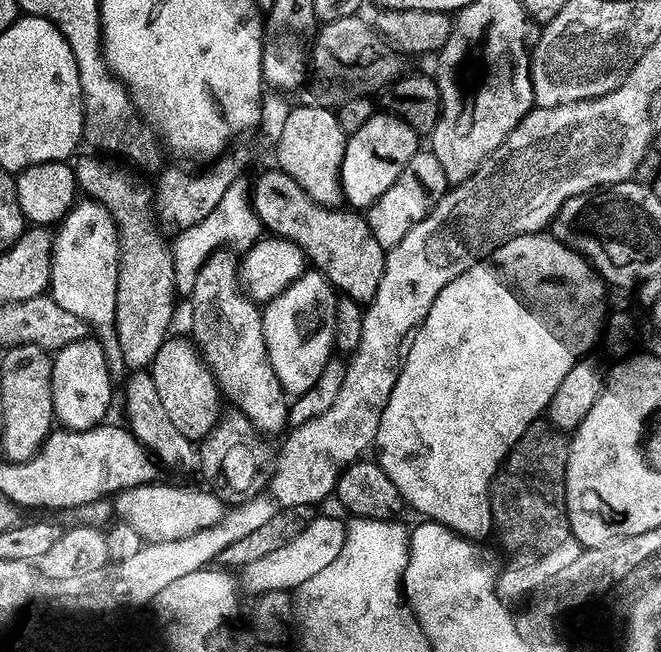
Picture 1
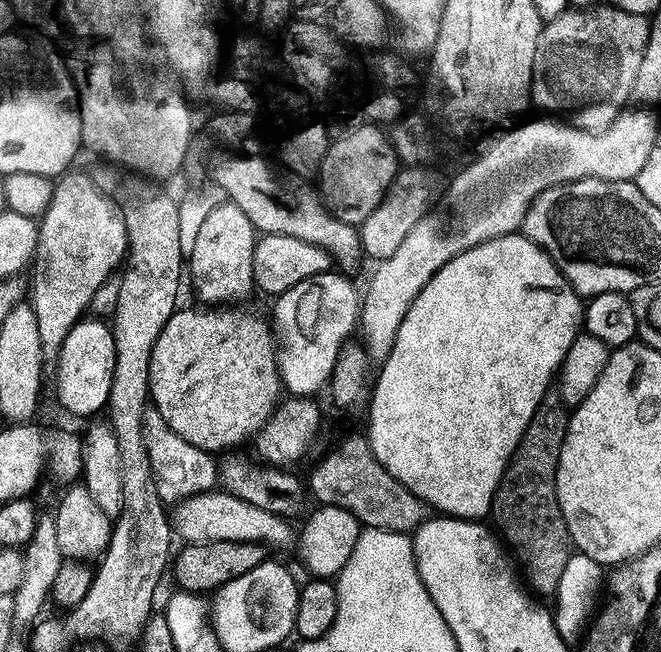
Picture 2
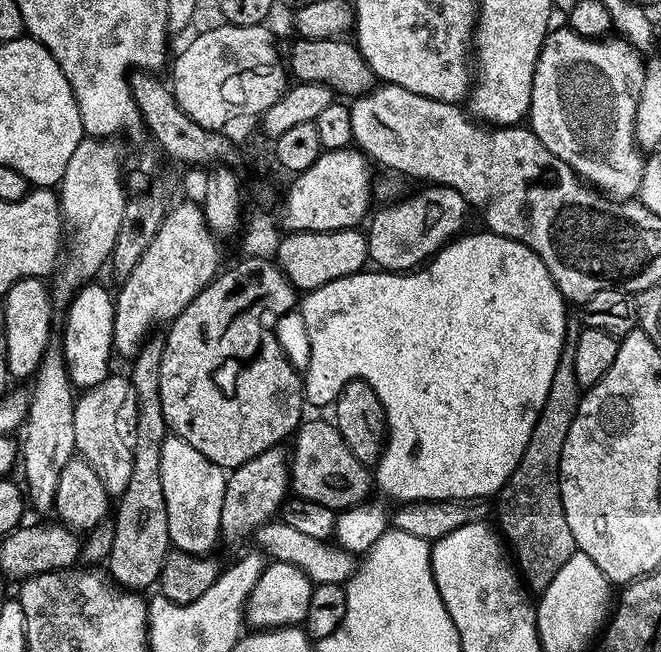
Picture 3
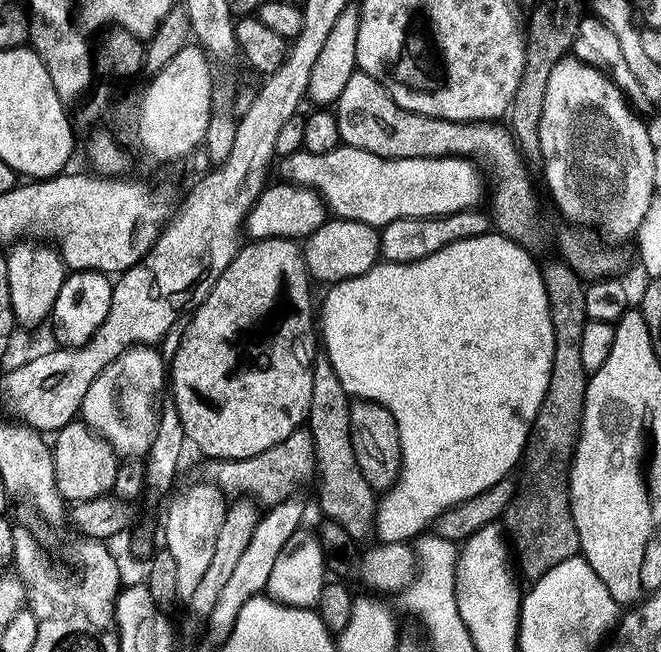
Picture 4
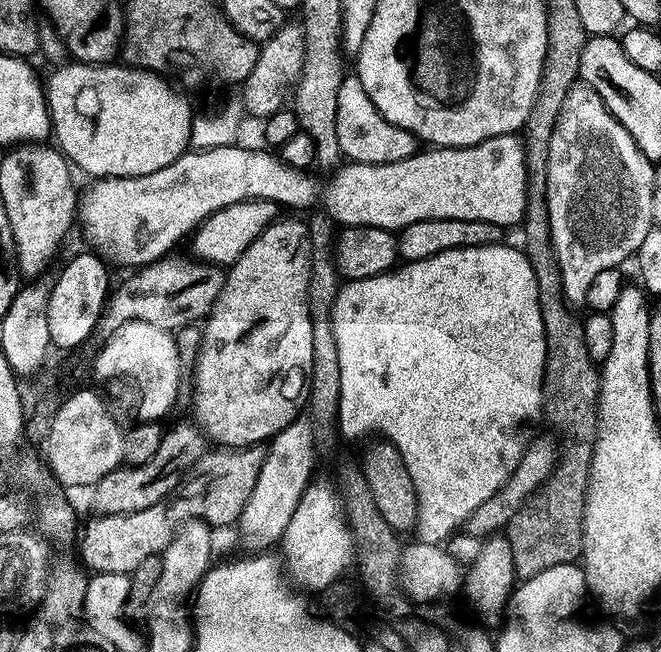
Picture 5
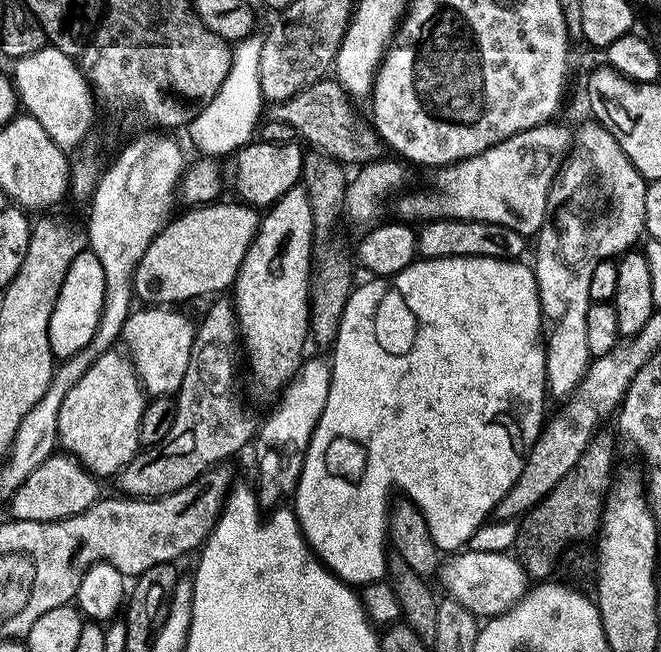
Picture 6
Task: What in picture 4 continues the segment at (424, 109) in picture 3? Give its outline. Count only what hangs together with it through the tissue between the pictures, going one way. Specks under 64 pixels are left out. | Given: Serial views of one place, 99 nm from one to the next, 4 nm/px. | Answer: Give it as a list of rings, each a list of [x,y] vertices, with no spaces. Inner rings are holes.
[[[357,70],[336,103],[340,139],[343,143],[380,157],[422,158],[462,155],[466,158],[485,156],[496,174],[506,174],[506,184],[491,187],[488,203],[492,206],[495,228],[501,235],[531,252],[544,246],[540,226],[538,200],[522,159],[518,145],[507,125],[497,121],[456,121],[436,119],[404,111],[394,101],[380,81]]]

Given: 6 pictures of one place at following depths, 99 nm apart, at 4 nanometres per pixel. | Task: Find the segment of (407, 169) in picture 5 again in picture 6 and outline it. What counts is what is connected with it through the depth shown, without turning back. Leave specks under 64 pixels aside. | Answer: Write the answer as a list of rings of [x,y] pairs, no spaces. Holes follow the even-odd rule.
[[[556,123],[522,130],[482,150],[482,154],[435,169],[432,188],[425,192],[405,191],[399,197],[400,212],[404,215],[401,217],[408,222],[481,220],[510,226],[510,230],[518,230],[525,238],[535,237],[546,218],[550,186],[556,181],[556,173],[572,147],[573,129]]]

